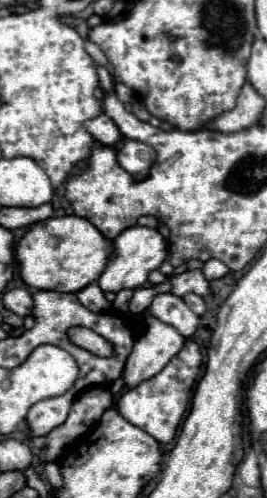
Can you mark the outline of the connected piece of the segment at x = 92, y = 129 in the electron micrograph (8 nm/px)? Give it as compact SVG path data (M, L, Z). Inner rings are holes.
M100 114L92 120L88 120L84 126L92 134L92 138L104 146L114 146L120 140L118 126L106 114Z

